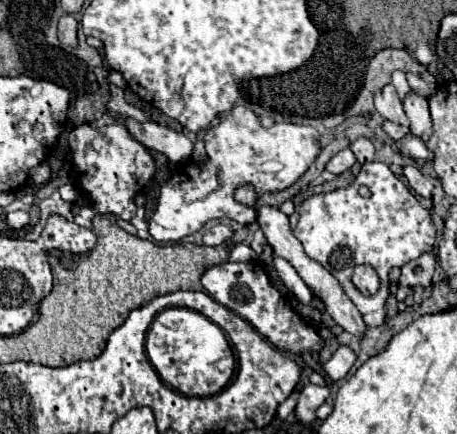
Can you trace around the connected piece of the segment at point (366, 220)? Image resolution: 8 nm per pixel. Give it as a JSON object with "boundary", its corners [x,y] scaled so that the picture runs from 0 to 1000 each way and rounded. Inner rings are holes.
{"boundary":[[[799,376],[790,399],[759,435],[685,449],[659,468],[650,491],[654,514],[641,528],[641,541],[659,555],[667,583],[685,601],[702,606],[746,652],[755,680],[764,680],[764,689],[790,717],[803,753],[834,753],[847,740],[842,694],[856,657],[851,624],[860,615],[882,615],[891,601],[912,597],[952,569],[952,523],[939,486],[917,472],[912,454],[873,408],[856,399],[842,376]],[[790,426],[807,431],[807,459],[786,449]],[[781,601],[812,611],[829,629],[834,671],[825,680],[799,684],[768,657],[764,638]]]}

